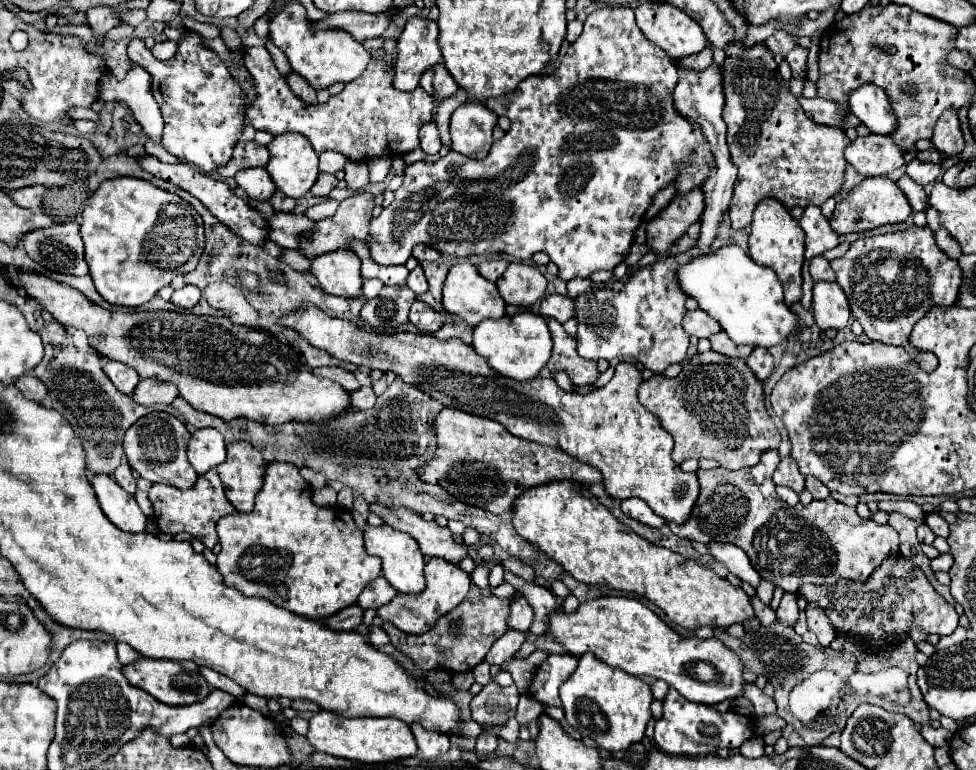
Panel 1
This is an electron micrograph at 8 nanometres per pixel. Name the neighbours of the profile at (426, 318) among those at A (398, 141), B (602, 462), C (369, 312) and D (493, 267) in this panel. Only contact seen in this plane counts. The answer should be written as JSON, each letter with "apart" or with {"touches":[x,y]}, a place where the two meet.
{"A":"apart","B":{"touches":[426,332]},"C":{"touches":[410,308]},"D":"apart"}

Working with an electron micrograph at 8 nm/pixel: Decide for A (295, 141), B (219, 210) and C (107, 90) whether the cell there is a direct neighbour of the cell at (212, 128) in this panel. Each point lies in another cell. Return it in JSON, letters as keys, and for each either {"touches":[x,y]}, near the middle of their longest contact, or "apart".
{"A":"apart","B":{"touches":[193,165]},"C":{"touches":[154,98]}}

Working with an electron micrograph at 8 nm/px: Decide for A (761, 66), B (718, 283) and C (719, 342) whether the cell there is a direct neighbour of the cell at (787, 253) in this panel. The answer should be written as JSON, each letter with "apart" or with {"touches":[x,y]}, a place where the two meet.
{"A":{"touches":[763,199]},"B":{"touches":[774,273]},"C":"apart"}

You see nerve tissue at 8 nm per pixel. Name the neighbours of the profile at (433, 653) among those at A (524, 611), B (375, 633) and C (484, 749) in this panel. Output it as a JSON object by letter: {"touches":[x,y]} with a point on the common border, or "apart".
{"A":{"touches":[507,614]},"B":{"touches":[386,633]},"C":"apart"}

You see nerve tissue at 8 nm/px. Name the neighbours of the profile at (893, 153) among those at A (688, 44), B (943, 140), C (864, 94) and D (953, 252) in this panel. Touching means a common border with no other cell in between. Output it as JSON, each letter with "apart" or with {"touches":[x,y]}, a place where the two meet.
{"A":"apart","B":"apart","C":{"touches":[882,134]},"D":"apart"}

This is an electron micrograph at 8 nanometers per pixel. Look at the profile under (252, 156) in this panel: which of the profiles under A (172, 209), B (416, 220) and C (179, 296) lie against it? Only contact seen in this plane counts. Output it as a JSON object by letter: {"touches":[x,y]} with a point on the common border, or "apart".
{"A":"apart","B":"apart","C":"apart"}

